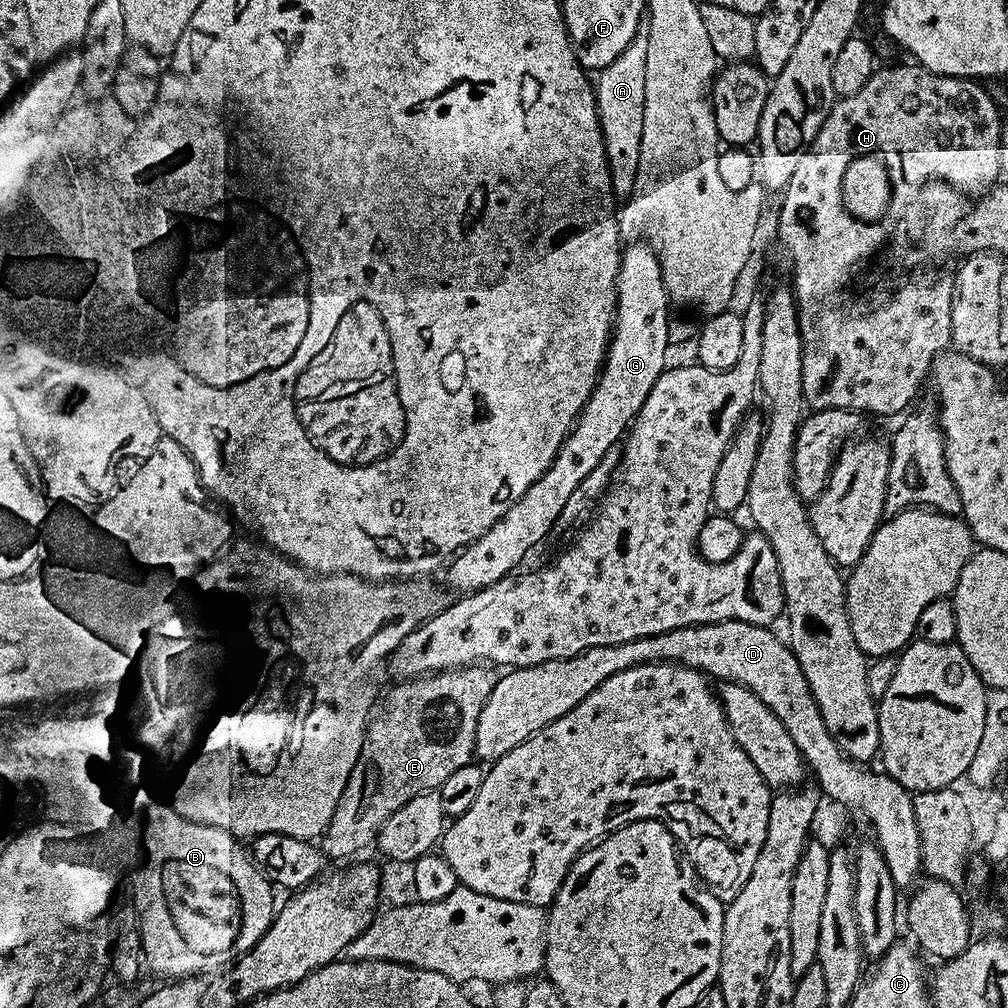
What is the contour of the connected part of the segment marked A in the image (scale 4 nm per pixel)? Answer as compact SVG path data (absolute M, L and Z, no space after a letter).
M647 31L634 34L630 46L610 62L610 66L599 69L594 80L596 113L600 119L602 138L606 146L606 162L611 170L614 196L629 199L637 188L637 170L642 146L642 114L646 110L646 46Z

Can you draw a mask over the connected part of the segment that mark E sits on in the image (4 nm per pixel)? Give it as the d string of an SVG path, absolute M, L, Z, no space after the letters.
M479 664L431 673L392 686L394 688L387 694L379 716L375 715L368 725L363 749L354 770L348 775L331 822L321 835L318 846L327 859L348 858L368 844L373 845L382 825L406 802L420 793L437 791L456 769L471 763L476 751L478 717L497 679L493 667Z

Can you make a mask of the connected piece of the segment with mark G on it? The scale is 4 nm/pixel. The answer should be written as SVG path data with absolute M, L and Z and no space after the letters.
M632 244L629 248L627 245L620 253L616 318L612 321L608 354L594 390L542 478L538 478L538 482L534 482L534 486L530 486L530 490L526 490L526 494L522 494L522 498L518 498L518 502L514 502L514 506L486 530L486 534L479 536L447 565L448 584L457 588L457 593L480 592L499 580L509 579L513 575L511 572L523 565L526 550L557 527L556 519L579 490L580 483L603 462L604 455L615 444L617 447L621 443L638 410L642 410L646 394L654 390L654 382L658 382L669 363L668 308L668 287L657 249L647 248L644 244Z

